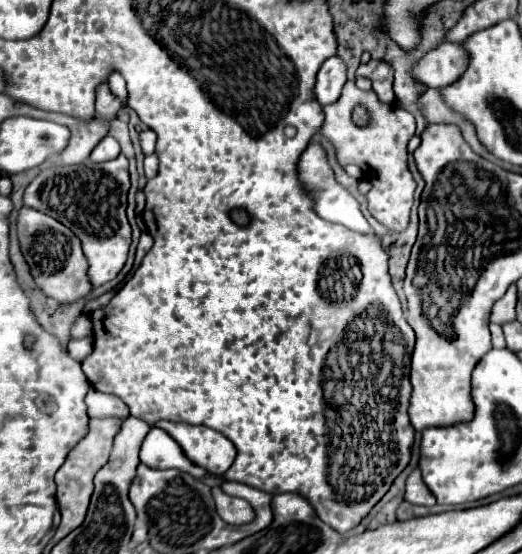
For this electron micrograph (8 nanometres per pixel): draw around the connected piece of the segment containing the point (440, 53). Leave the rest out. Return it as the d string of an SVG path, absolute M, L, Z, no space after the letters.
M441 44L413 64L411 76L429 88L443 88L455 82L465 72L465 66L467 54L461 44Z

